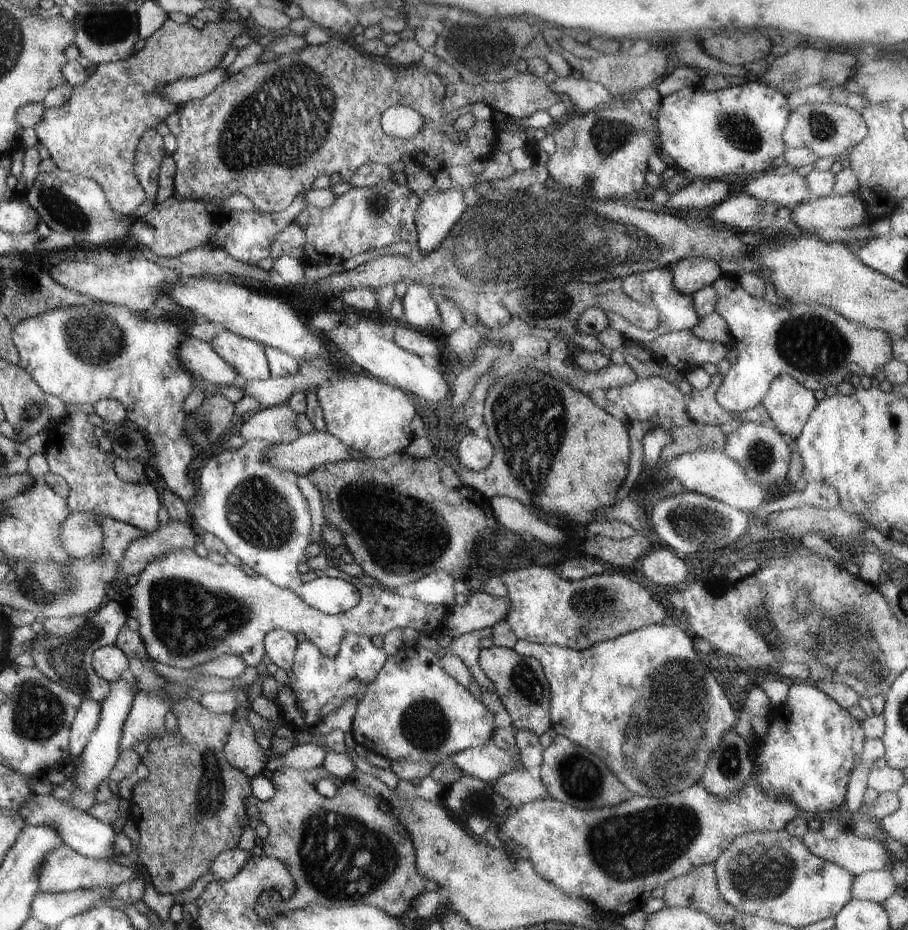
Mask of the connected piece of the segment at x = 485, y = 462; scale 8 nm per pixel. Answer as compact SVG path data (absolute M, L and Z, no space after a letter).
M471 432L459 440L455 458L459 460L459 466L467 472L483 472L491 464L493 452L495 450L489 440L481 440Z

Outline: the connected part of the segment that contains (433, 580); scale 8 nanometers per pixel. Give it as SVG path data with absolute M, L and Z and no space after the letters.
M431 572L429 576L417 582L409 582L407 586L397 588L395 592L405 598L417 598L419 602L425 602L425 604L443 604L451 608L455 604L455 594L451 588L455 580L457 576L449 572Z

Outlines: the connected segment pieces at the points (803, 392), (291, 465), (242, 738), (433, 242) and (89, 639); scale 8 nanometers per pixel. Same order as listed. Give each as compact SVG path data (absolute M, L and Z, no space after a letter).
M777 376L761 400L769 414L769 424L785 438L797 440L817 402L813 390L801 386L791 376Z
M329 432L303 434L291 444L275 444L267 454L267 460L273 466L289 470L295 476L307 476L317 466L335 464L349 458L351 448Z
M233 720L233 728L223 746L223 756L233 768L249 776L249 780L261 774L269 760L269 752L259 748L255 742L255 730L251 726L245 726L241 720L237 726Z
M431 188L419 198L419 208L415 212L417 246L423 254L435 252L443 240L451 234L455 224L467 212L469 206L463 204L463 190L437 190Z
M111 596L95 614L89 616L89 620L79 626L75 632L63 636L63 638L57 638L57 636L43 636L43 638L35 638L31 640L31 646L29 646L29 654L35 662L35 668L41 670L43 676L47 676L49 680L61 684L63 688L79 694L83 700L95 700L95 702L103 702L105 696L109 694L111 690L111 682L103 680L101 676L95 674L93 666L91 666L91 658L93 658L93 652L103 648L103 646L113 646L117 644L117 636L119 636L119 630L125 626L125 620L127 620L127 612L123 608L123 604Z

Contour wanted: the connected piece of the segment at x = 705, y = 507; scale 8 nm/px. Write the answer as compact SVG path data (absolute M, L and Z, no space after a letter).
M677 492L661 498L659 502L651 504L649 508L649 524L651 532L659 538L661 546L671 548L679 554L693 554L699 560L701 552L713 552L725 548L727 544L735 542L741 534L745 534L749 526L749 512L733 508L725 502L713 500L709 496L697 492Z

